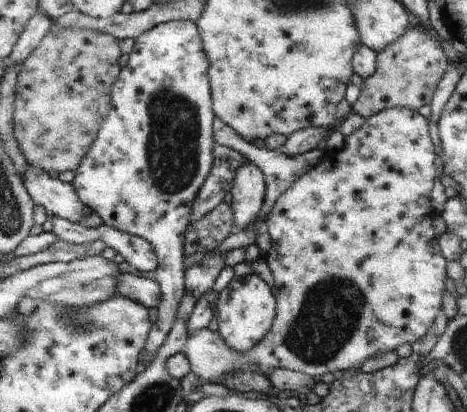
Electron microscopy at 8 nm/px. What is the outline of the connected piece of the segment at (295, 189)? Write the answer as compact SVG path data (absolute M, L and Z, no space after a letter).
M393 107L382 110L372 117L365 118L363 124L343 139L343 146L339 150L326 151L321 161L311 167L305 175L301 175L286 191L283 191L268 216L264 219L263 229L271 238L271 249L263 254L267 267L273 277L273 290L275 291L274 317L269 331L263 335L263 339L255 343L255 347L247 349L245 353L237 353L229 349L229 345L209 328L195 331L187 337L186 347L182 355L189 363L190 371L203 384L218 383L219 379L227 373L239 373L239 371L259 371L261 375L267 375L269 369L293 370L308 377L322 377L324 374L333 374L337 370L359 370L362 363L373 358L376 353L389 353L403 344L410 344L423 337L427 328L431 327L435 315L441 310L441 297L445 295L444 280L447 278L445 271L446 261L440 255L438 237L433 232L431 225L437 213L430 207L429 194L435 179L435 149L429 138L429 125L425 117L419 115L417 110L401 107Z

